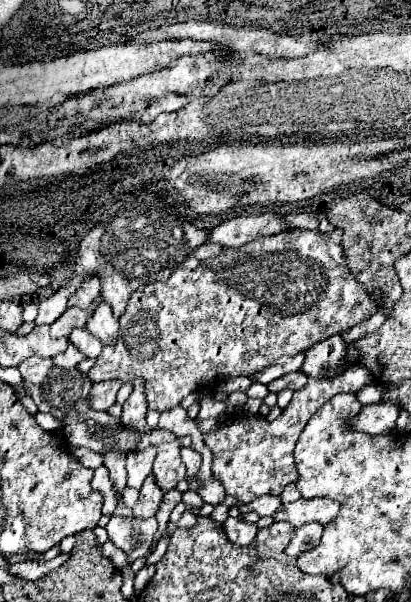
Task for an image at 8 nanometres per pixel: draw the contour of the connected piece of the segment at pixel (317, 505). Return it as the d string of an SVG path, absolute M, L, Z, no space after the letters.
M314 497L314 499L298 499L294 503L284 505L274 519L276 521L288 521L292 523L296 529L304 523L320 523L320 525L328 525L336 515L338 515L340 503L332 501L328 497Z

